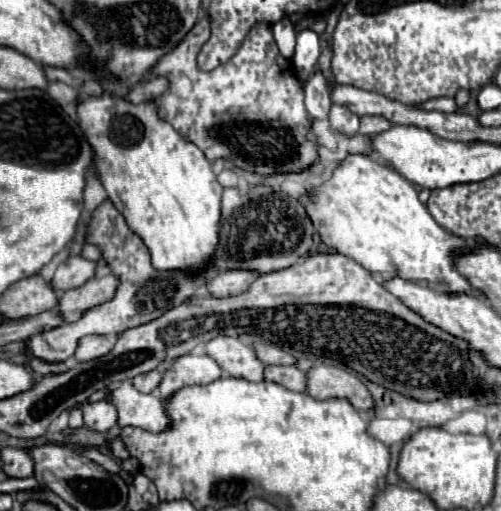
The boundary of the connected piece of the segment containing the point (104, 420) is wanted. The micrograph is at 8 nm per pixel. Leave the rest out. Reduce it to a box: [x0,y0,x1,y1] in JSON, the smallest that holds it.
[83,399,117,431]

